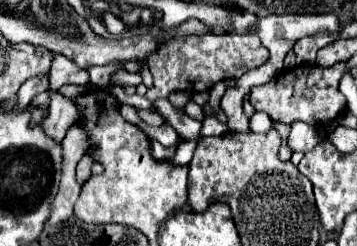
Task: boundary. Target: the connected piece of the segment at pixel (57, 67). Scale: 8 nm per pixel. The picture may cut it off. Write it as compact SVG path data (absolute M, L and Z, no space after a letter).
M54 56L52 60L52 70L50 70L50 90L58 92L64 84L76 84L76 86L84 86L88 84L88 72L78 68L74 62L66 60L64 56Z

